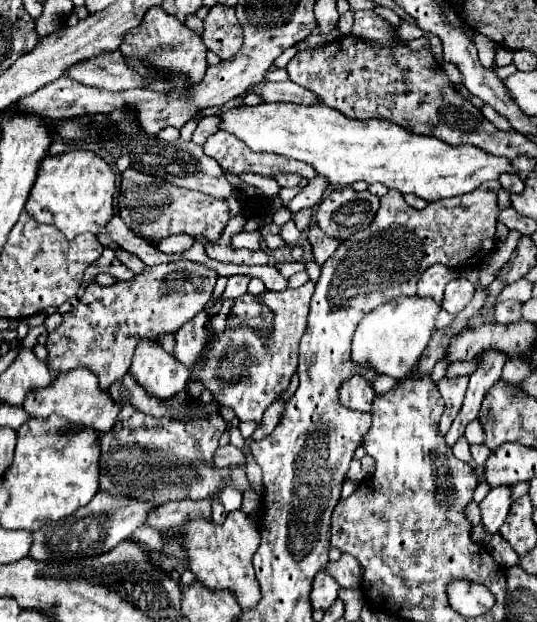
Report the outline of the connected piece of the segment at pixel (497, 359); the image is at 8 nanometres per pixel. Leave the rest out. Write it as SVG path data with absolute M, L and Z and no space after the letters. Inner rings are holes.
M488 347L480 353L480 363L478 363L476 371L470 375L464 405L462 405L458 417L454 419L450 431L446 433L446 443L448 445L454 445L456 439L460 435L464 435L464 427L478 417L482 397L488 393L492 383L496 383L500 379L502 367L504 367L506 361L508 361L508 355L498 353L494 347Z

